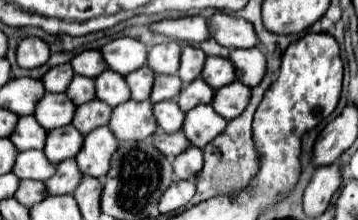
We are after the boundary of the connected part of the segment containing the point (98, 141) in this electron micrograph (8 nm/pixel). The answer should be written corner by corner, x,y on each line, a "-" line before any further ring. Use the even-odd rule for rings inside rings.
97,127
85,137
85,147
77,155
77,165
83,175
89,177
105,177
111,167
111,157
117,151
117,139
109,131
109,127

